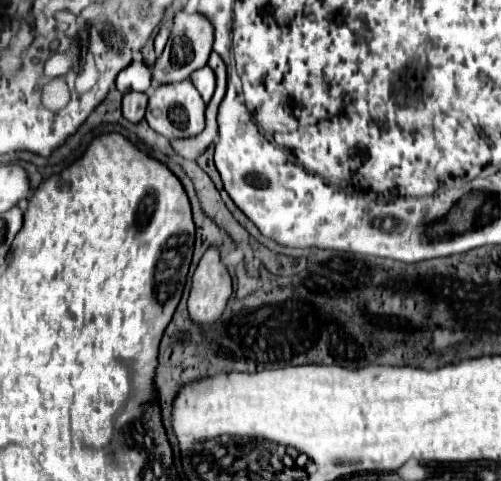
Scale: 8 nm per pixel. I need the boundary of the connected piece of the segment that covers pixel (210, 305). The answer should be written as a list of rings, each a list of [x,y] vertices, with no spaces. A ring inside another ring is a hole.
[[[208,247],[202,255],[188,297],[188,311],[196,323],[212,323],[222,313],[232,295],[232,279],[220,259],[218,247]]]

